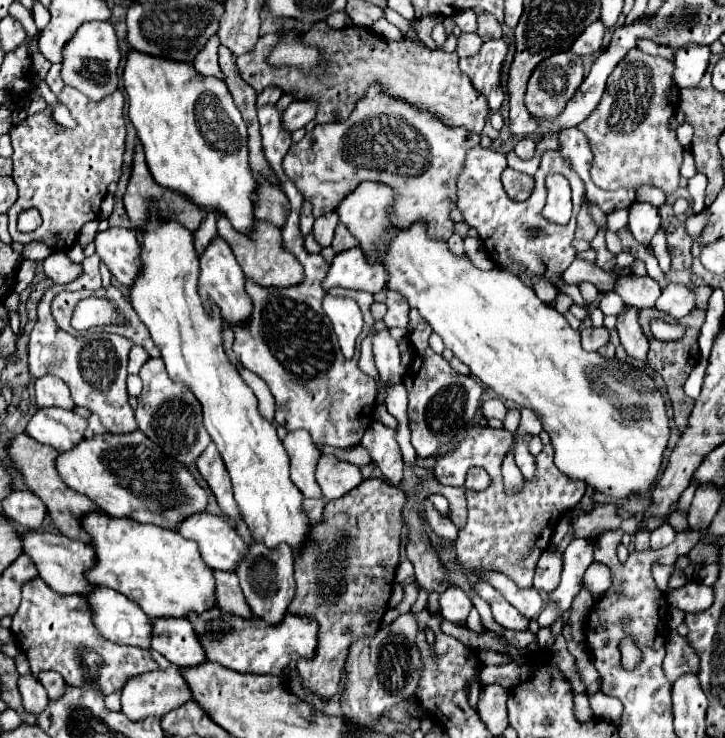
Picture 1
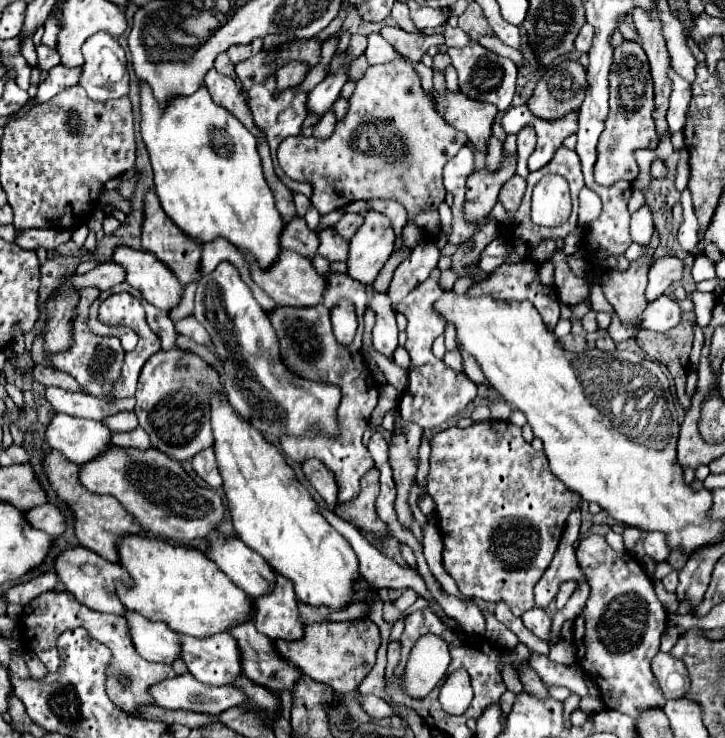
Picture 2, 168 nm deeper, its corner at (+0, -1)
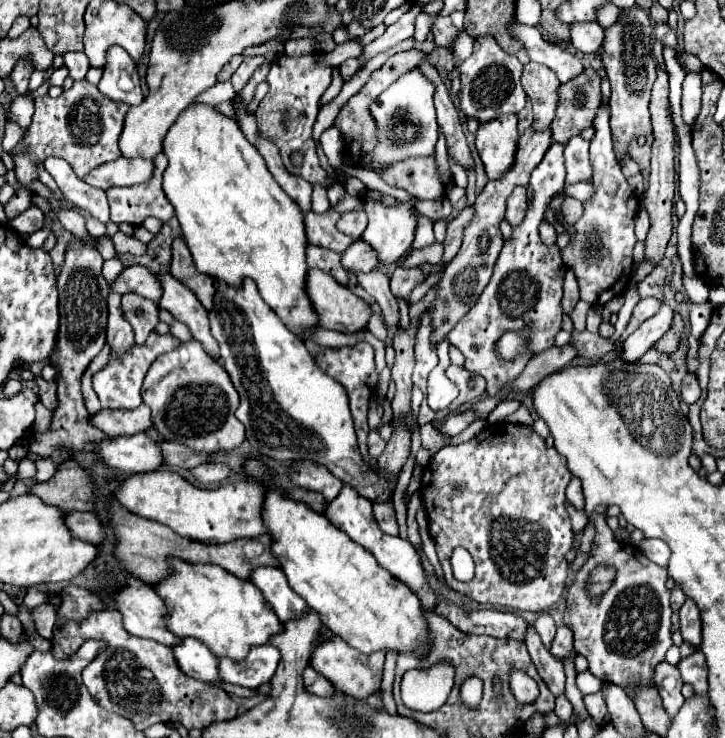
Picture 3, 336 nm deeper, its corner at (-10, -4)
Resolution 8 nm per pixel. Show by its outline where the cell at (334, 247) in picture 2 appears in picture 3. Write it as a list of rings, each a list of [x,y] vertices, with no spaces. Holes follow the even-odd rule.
[[[359,239],[341,255],[341,265],[347,271],[369,273],[379,265],[379,257],[375,255],[373,247],[369,247],[363,239]]]

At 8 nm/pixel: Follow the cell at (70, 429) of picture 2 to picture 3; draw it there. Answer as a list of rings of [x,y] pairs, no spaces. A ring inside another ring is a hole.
[[[145,433],[133,437],[111,437],[97,445],[97,455],[113,469],[129,473],[155,471],[165,463],[159,445]]]

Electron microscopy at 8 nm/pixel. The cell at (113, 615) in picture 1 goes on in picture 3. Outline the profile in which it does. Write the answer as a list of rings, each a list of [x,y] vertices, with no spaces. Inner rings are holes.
[[[183,639],[181,645],[173,647],[173,653],[185,675],[191,675],[193,679],[199,679],[203,683],[221,681],[219,659],[211,655],[211,651],[197,639]]]

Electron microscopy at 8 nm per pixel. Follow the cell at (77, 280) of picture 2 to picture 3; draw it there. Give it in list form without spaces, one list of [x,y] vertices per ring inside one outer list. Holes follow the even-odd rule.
[[[133,265],[127,267],[115,283],[111,283],[111,291],[117,293],[137,293],[141,297],[151,299],[155,305],[159,305],[159,295],[163,291],[163,287],[159,287],[159,277],[155,273],[151,273],[147,267],[141,265]]]

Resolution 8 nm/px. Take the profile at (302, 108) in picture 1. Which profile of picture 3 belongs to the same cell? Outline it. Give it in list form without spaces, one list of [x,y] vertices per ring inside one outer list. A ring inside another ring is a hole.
[[[413,3],[411,9],[409,9],[397,23],[389,25],[387,31],[385,31],[379,39],[367,43],[367,47],[363,49],[363,55],[359,57],[359,61],[367,63],[367,61],[369,61],[371,57],[375,57],[377,53],[383,53],[383,51],[387,51],[389,47],[393,47],[393,45],[397,45],[397,43],[413,37],[415,17],[417,17],[421,11],[423,11],[423,3]]]

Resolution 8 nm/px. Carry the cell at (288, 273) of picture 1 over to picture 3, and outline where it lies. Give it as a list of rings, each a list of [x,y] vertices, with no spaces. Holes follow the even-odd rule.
[[[309,269],[307,295],[319,315],[319,325],[325,329],[333,329],[333,331],[341,331],[341,333],[357,333],[357,331],[363,331],[369,323],[369,317],[373,311],[371,305],[365,303],[355,293],[351,293],[349,287],[335,283],[335,279],[331,279],[331,275],[327,275],[319,269]]]

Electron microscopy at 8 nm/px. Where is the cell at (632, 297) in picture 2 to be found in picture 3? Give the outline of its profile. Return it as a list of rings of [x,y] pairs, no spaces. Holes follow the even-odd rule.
[[[659,69],[657,81],[655,81],[653,93],[651,93],[651,105],[649,105],[653,135],[655,135],[653,155],[651,155],[651,175],[649,175],[649,187],[643,193],[643,207],[647,209],[647,213],[651,217],[651,229],[645,239],[645,243],[647,243],[645,257],[651,259],[653,263],[659,263],[663,259],[665,247],[667,247],[671,231],[673,231],[671,211],[673,211],[673,193],[675,193],[675,171],[673,171],[675,149],[673,149],[673,125],[671,125],[671,117],[667,115],[667,107],[669,107],[669,81],[667,81],[667,73],[663,69]]]

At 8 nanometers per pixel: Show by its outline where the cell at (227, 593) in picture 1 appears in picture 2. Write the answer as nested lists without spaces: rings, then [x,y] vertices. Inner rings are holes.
[[[253,620],[233,626],[229,634],[237,640],[237,646],[241,648],[241,668],[243,674],[249,676],[249,680],[263,684],[273,692],[293,688],[301,672],[297,672],[295,666],[279,658],[273,642],[257,632]]]

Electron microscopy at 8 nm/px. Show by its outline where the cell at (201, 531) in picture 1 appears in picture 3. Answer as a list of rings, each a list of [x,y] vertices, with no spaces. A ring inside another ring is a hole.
[[[257,567],[251,575],[251,583],[261,589],[265,601],[277,613],[281,623],[299,619],[307,613],[307,603],[303,603],[303,599],[295,595],[295,591],[289,587],[287,577],[283,575],[281,569]]]

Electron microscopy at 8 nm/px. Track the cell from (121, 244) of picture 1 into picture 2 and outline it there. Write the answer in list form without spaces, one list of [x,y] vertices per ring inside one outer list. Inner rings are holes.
[[[117,246],[111,260],[125,268],[125,282],[137,288],[149,304],[161,310],[171,310],[179,304],[183,284],[169,272],[167,264],[161,264],[161,260],[153,256],[153,252]]]

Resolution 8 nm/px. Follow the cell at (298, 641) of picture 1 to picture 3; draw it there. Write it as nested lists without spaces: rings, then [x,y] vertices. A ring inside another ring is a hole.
[[[335,635],[331,639],[323,641],[313,651],[313,657],[311,657],[311,667],[315,671],[319,671],[321,675],[327,675],[327,679],[335,685],[337,691],[351,695],[355,699],[367,699],[379,691],[381,677],[383,677],[383,663],[385,663],[385,653],[377,651],[371,655],[365,655]]]

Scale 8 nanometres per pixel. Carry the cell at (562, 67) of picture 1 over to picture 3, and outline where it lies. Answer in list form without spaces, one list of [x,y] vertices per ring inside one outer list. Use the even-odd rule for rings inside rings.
[[[586,68],[569,83],[559,87],[559,107],[551,123],[553,141],[567,145],[571,137],[593,125],[595,111],[601,103],[601,75]]]

